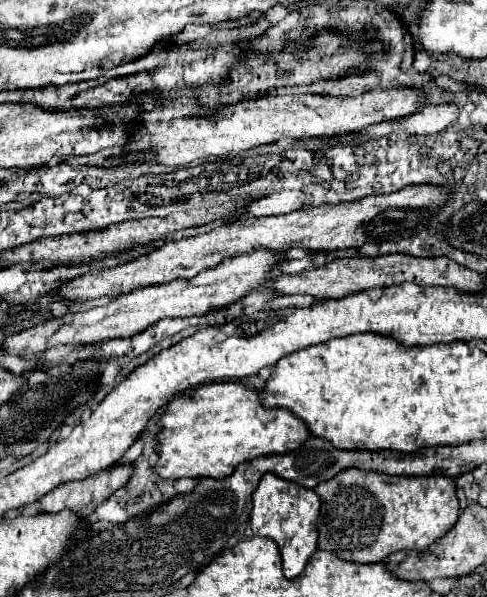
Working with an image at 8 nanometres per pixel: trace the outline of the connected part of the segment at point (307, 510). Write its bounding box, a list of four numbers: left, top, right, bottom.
[251,473,321,579]

